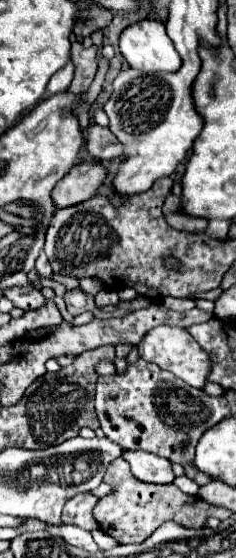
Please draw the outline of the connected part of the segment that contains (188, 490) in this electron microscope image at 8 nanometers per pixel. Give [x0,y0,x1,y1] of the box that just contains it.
[173,477,199,495]

